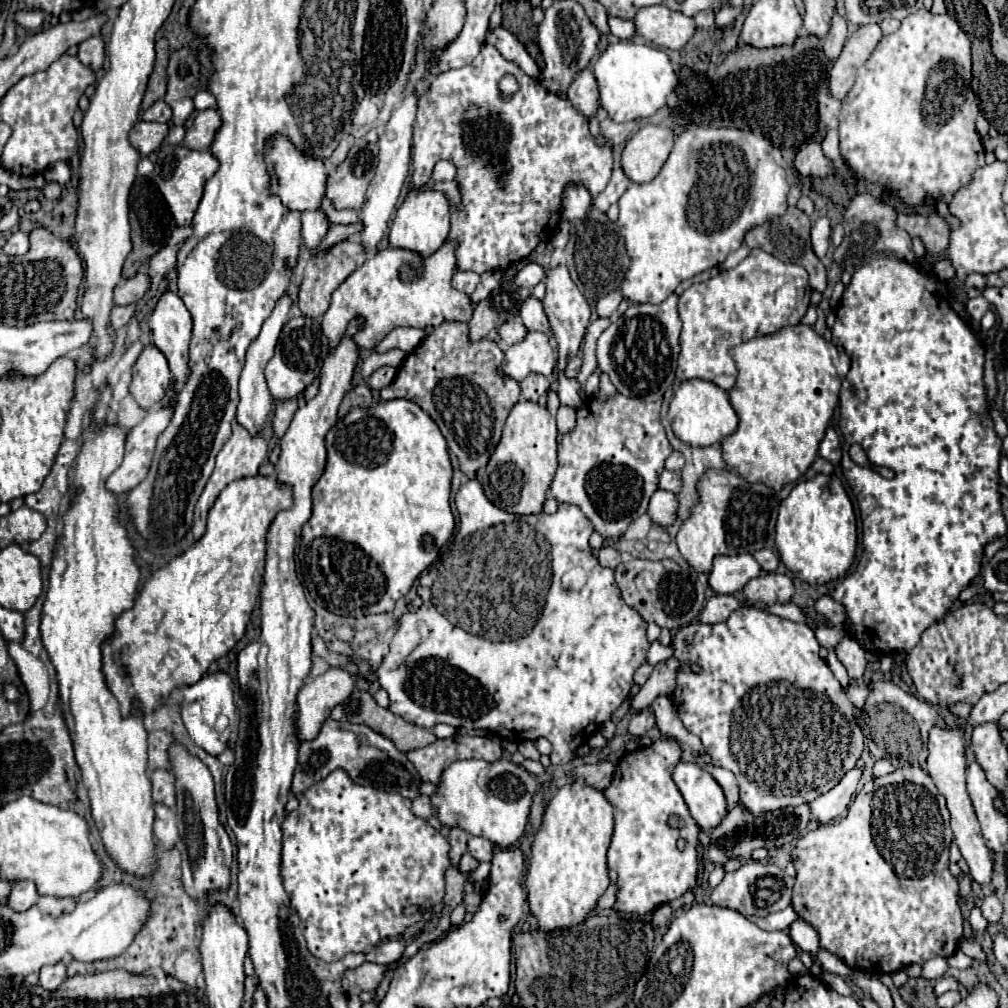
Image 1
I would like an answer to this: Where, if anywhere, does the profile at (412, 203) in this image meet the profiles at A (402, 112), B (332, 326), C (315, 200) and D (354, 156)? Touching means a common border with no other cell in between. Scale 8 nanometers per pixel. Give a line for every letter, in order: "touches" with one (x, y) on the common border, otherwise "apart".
A: touches (389, 224)
B: touches (417, 252)
C: apart
D: apart

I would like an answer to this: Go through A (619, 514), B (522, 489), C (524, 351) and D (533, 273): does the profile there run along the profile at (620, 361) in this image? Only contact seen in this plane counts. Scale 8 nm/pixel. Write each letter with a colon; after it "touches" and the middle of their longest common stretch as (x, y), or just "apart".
A: touches (626, 395)
B: apart
C: apart
D: apart

